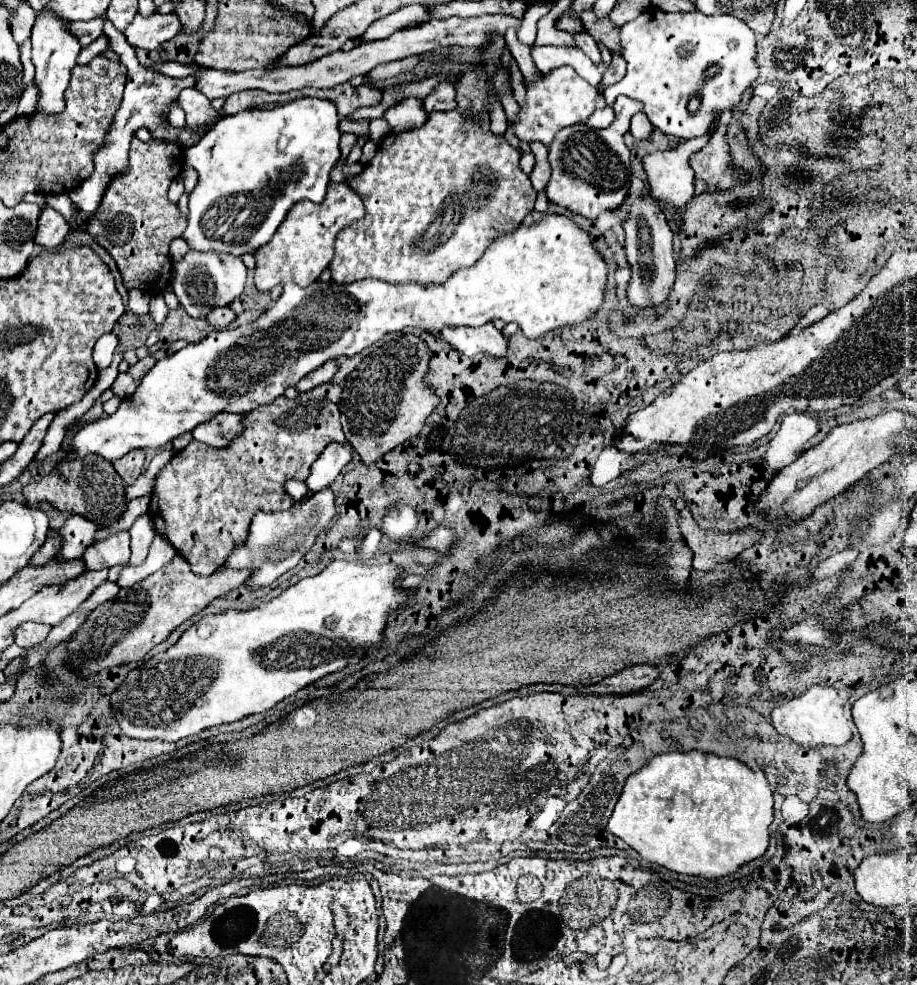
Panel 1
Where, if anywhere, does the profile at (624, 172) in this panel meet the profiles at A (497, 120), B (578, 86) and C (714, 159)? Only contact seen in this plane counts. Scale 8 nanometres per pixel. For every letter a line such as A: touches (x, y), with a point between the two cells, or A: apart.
A: apart
B: touches (561, 130)
C: apart

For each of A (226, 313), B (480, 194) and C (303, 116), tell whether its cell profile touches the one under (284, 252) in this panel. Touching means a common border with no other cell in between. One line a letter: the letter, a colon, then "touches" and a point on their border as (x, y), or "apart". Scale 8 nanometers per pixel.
A: apart
B: touches (352, 222)
C: touches (288, 211)

